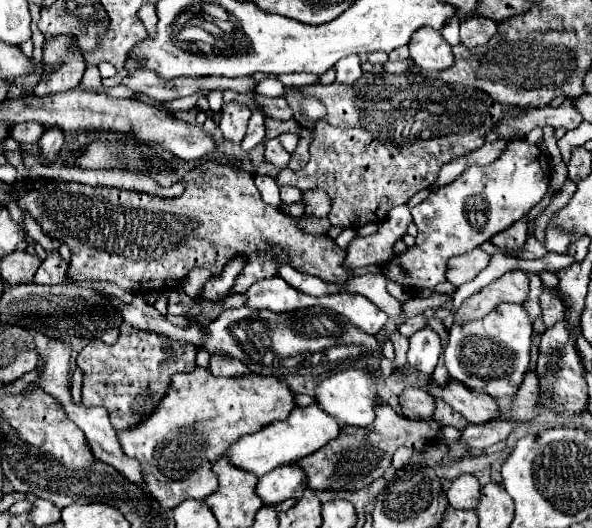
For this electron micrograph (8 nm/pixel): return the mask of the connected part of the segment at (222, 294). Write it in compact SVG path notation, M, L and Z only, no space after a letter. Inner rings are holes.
M235 257L235 259L223 269L221 277L217 277L217 279L213 277L213 279L207 283L201 299L197 299L197 301L221 301L221 299L225 299L227 295L231 295L233 281L235 281L235 277L241 273L241 267L243 267L243 265L245 265L245 259L243 259L243 257Z

